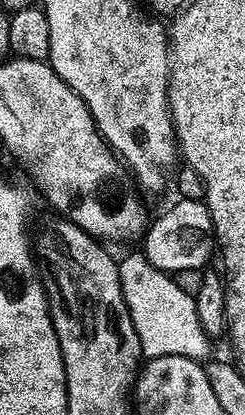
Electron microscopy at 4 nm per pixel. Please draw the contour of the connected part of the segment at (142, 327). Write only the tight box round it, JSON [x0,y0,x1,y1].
[117,253,211,361]

